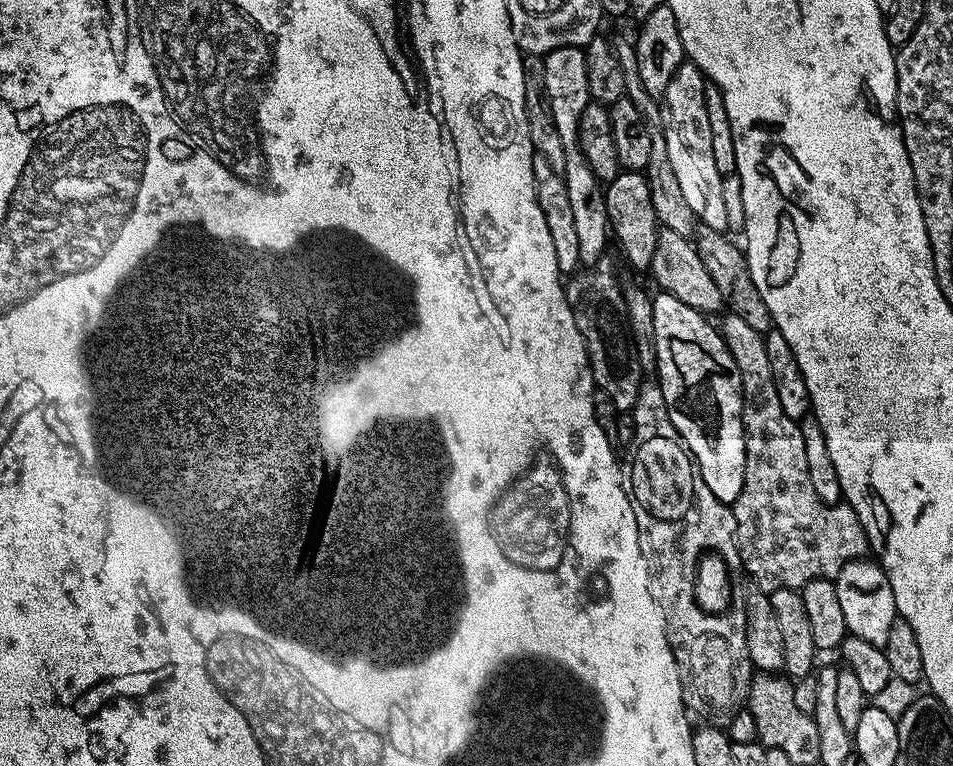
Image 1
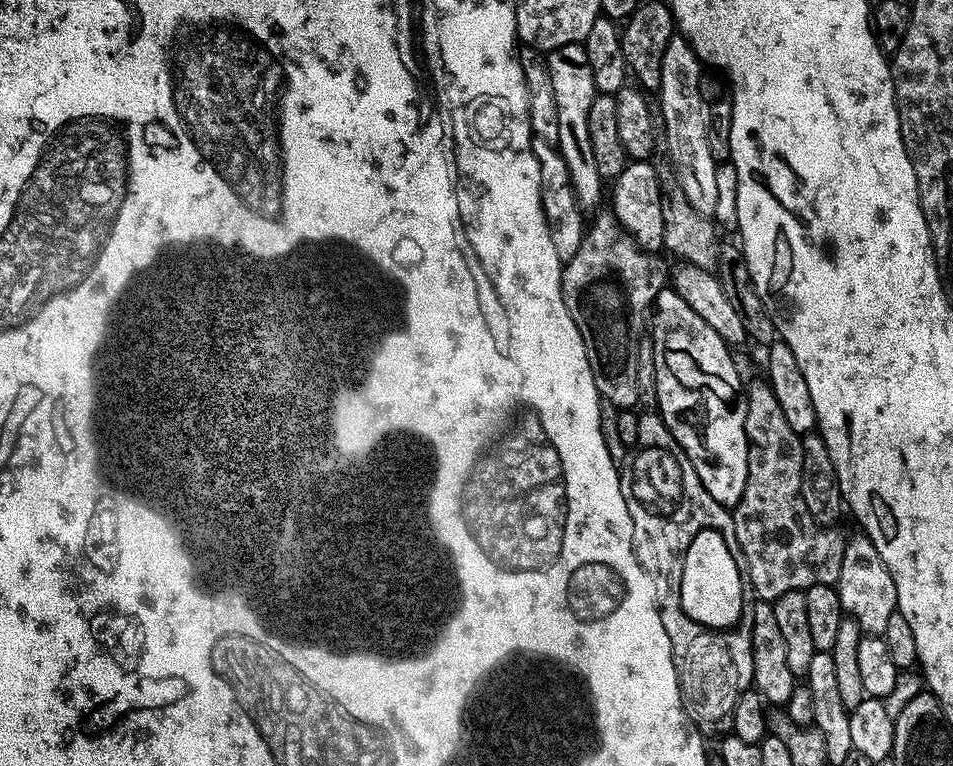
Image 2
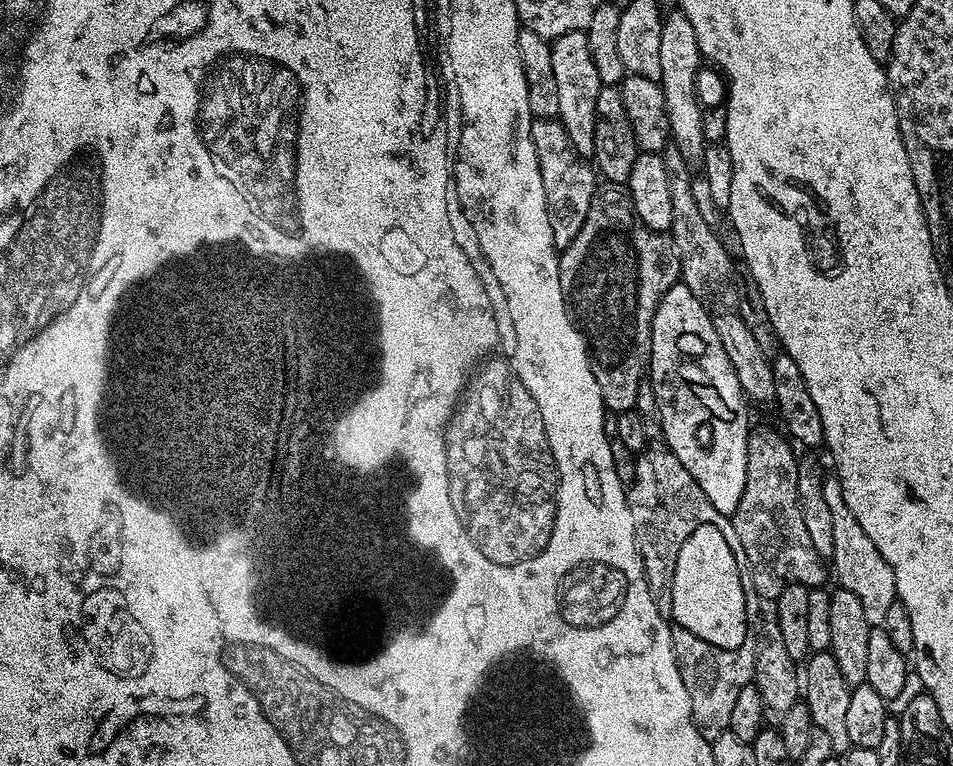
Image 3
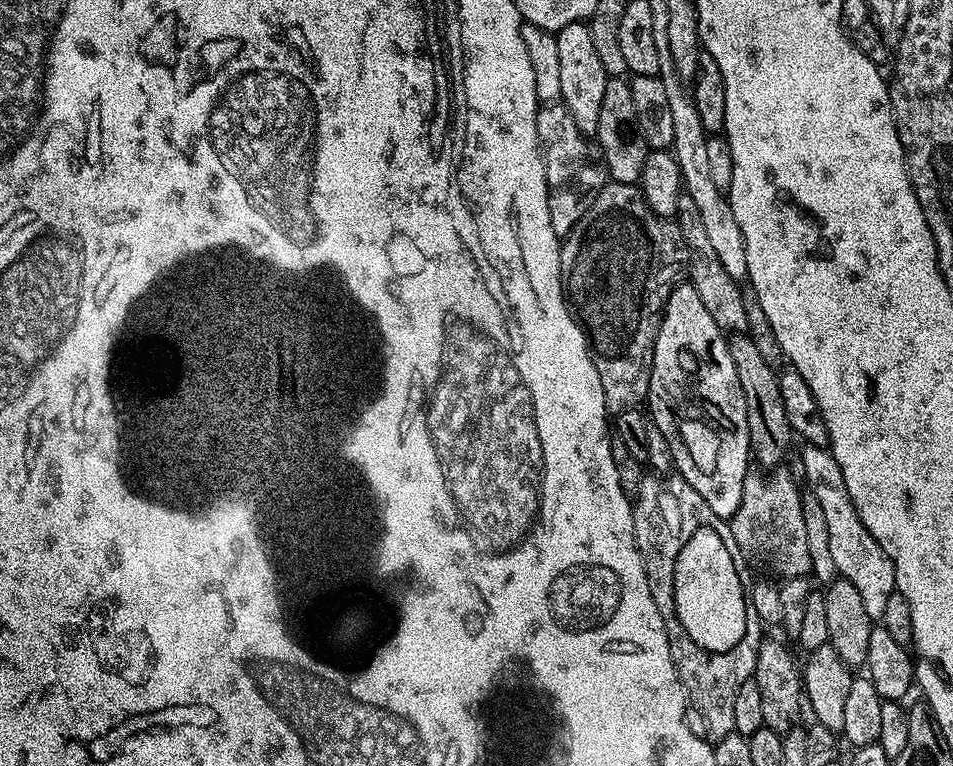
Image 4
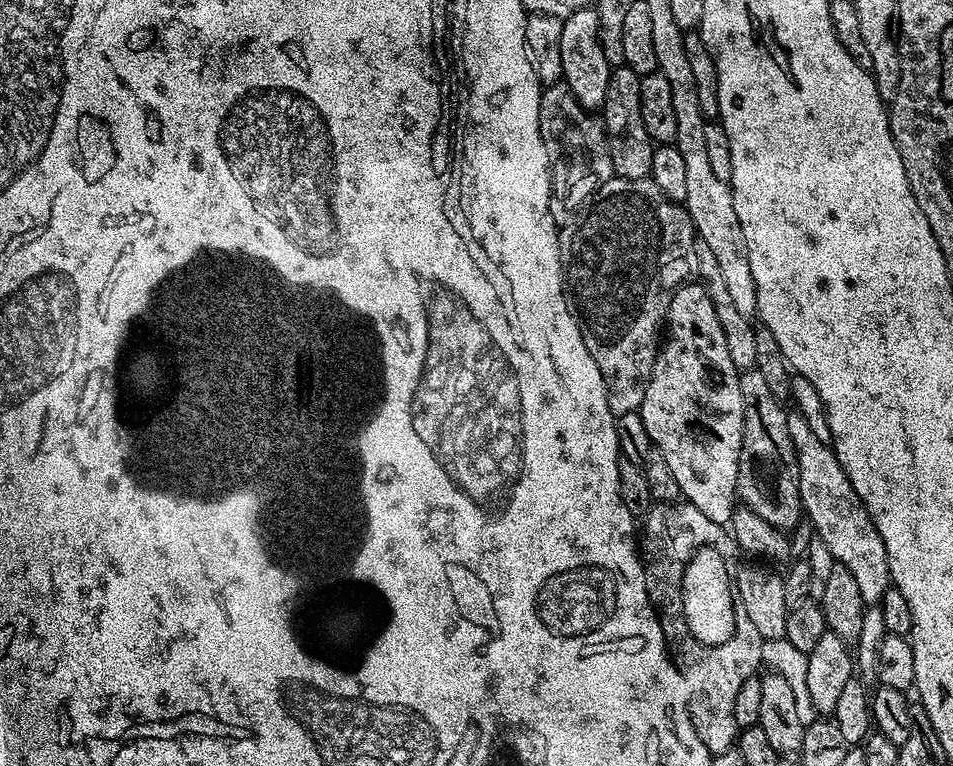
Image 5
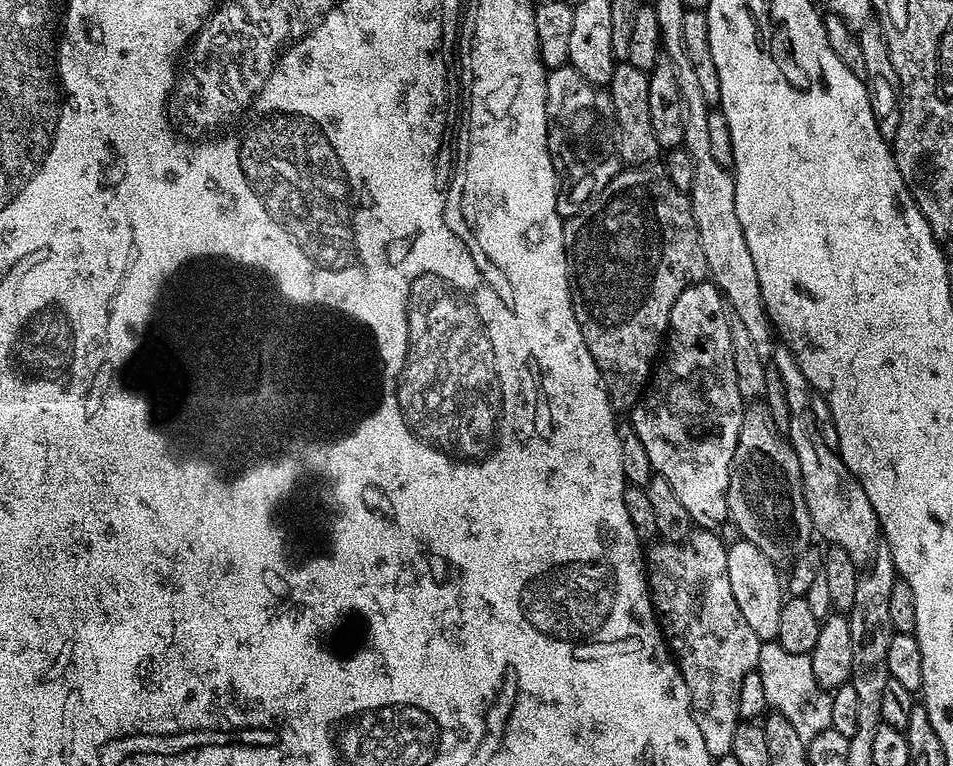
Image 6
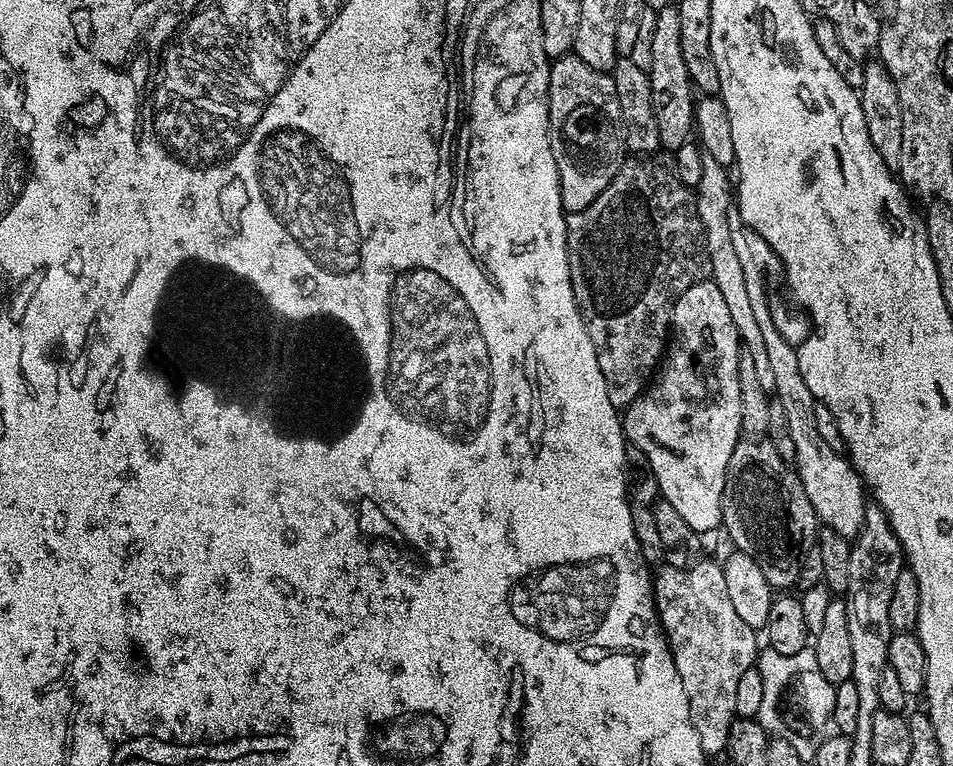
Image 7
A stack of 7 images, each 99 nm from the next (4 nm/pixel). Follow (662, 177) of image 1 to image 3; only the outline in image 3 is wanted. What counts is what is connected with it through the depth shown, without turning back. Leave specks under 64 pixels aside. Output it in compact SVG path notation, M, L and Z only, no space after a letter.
M675 146L665 148L662 155L666 162L666 170L670 173L670 198L674 202L674 218L672 219L670 235L680 255L680 280L697 298L703 300L705 305L735 305L736 285L734 275L732 276L732 256L724 249L724 244L715 233L716 230L713 225L708 224L706 218L702 218L702 210L698 210L698 202L694 202L694 194L692 193L693 177L688 176L689 161L684 159L684 155Z

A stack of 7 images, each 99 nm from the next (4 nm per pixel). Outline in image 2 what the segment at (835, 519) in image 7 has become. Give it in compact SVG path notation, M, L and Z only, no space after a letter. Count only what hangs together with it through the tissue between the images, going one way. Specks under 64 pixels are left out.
M863 534L847 537L848 545L842 554L842 570L834 585L840 595L840 605L851 619L858 622L861 633L883 634L886 622L890 622L890 614L896 607L896 591L894 578L890 578L890 570L886 570L886 562L882 562L882 554L874 550L874 542Z

